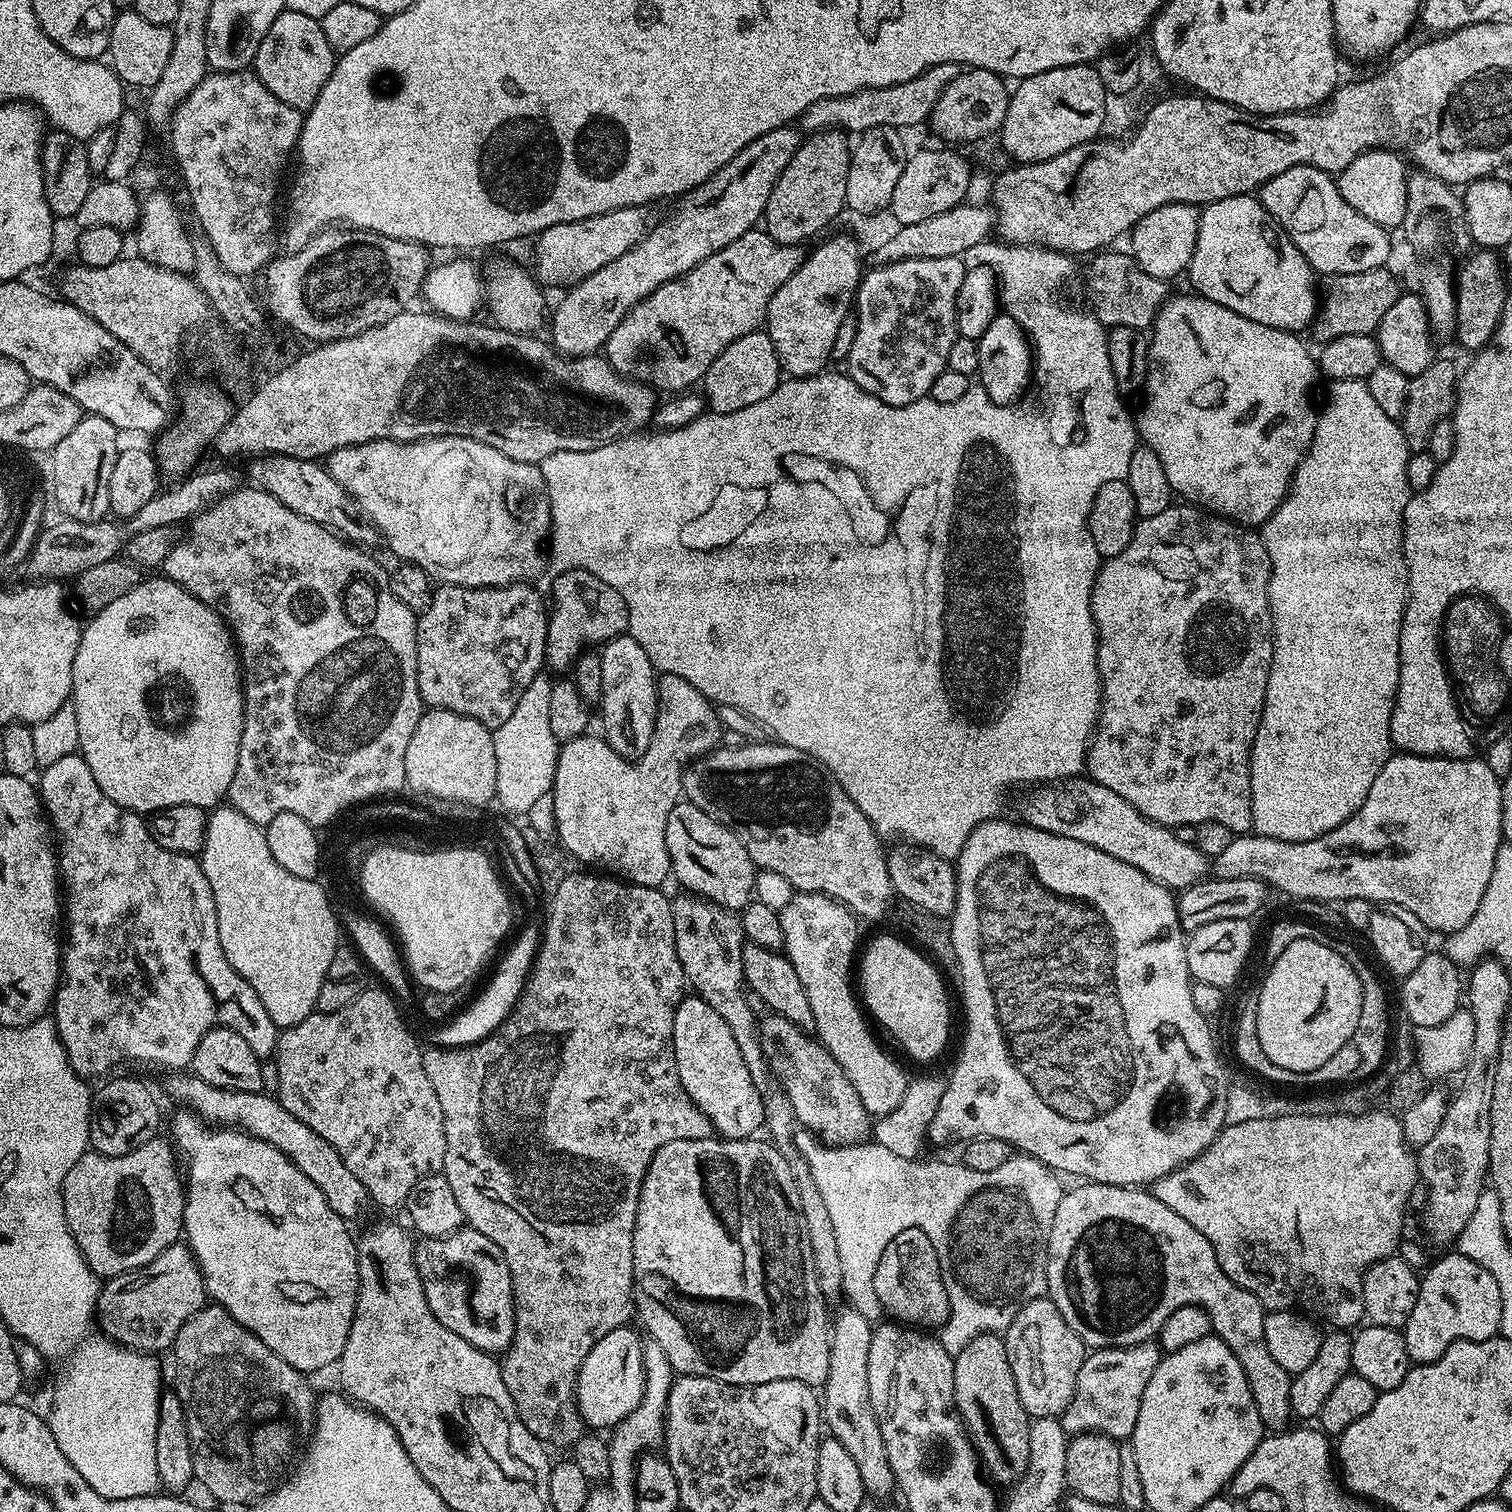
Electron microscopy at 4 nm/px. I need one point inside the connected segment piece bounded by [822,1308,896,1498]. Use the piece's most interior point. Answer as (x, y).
(847, 1416)

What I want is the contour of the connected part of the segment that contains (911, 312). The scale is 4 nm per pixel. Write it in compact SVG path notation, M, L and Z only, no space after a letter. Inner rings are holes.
M959 256L950 258L910 258L889 264L876 264L863 273L854 297L856 333L854 346L846 361L847 375L866 394L874 394L890 406L906 406L925 399L931 393L938 374L948 366L950 346L954 346L956 330L956 299L962 290L965 261Z

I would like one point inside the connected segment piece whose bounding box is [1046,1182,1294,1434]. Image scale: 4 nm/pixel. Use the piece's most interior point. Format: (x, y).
(1120, 1261)

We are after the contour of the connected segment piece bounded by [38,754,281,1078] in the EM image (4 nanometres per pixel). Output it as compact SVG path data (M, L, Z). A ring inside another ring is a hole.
M73 754L73 755L71 755L71 756L67 756L67 757L66 757L66 758L61 758L61 759L60 759L60 760L59 760L59 762L54 762L54 763L53 763L53 764L51 764L51 765L50 765L50 766L46 766L46 767L45 767L45 768L44 768L44 769L43 769L43 770L42 770L42 771L41 771L41 772L40 772L40 773L39 773L39 776L40 776L40 780L39 780L39 779L38 779L38 791L39 791L39 793L40 793L40 802L41 802L41 804L43 804L43 806L44 806L44 810L45 810L45 813L46 813L46 815L47 815L47 817L48 817L48 819L49 819L49 821L50 821L50 827L51 827L51 829L52 829L52 831L53 831L53 833L54 833L54 836L55 836L55 839L56 839L56 840L57 840L57 841L58 841L58 867L59 867L59 869L60 869L60 879L61 879L61 881L62 881L62 908L63 908L63 911L64 911L64 912L65 912L65 913L66 913L66 928L67 928L67 924L68 924L68 936L67 936L67 932L66 932L66 939L65 939L65 940L64 940L64 941L63 941L63 944L62 944L62 959L61 959L61 962L60 962L60 984L59 984L59 986L57 986L57 988L56 988L56 998L55 998L55 1001L54 1001L54 1003L53 1003L53 1005L52 1005L52 1007L51 1007L51 1009L50 1009L50 1012L51 1012L51 1015L52 1015L52 1016L53 1016L53 1017L54 1017L54 1019L55 1019L55 1022L56 1022L56 1033L58 1033L58 1035L60 1035L60 1041L61 1041L61 1042L62 1042L62 1046L63 1046L63 1047L64 1047L64 1049L65 1049L65 1050L66 1050L66 1054L67 1054L67 1055L68 1055L68 1057L69 1057L69 1058L70 1058L70 1066L71 1066L71 1067L72 1067L72 1069L73 1069L73 1070L75 1070L75 1071L76 1071L76 1072L77 1072L77 1073L78 1073L78 1075L79 1075L79 1076L80 1076L80 1077L81 1077L81 1078L89 1078L89 1077L88 1077L88 1076L100 1076L100 1075L101 1075L101 1076L100 1076L100 1077L103 1077L103 1076L104 1076L104 1075L105 1075L105 1074L108 1074L108 1073L104 1073L104 1074L103 1074L103 1072L108 1072L108 1071L110 1071L110 1070L111 1070L111 1068L112 1068L112 1067L114 1067L114 1066L115 1066L115 1064L120 1064L120 1063L122 1063L122 1062L123 1062L123 1060L137 1060L137 1062L138 1062L138 1063L140 1063L140 1064L153 1064L153 1066L154 1066L154 1067L156 1067L156 1068L168 1068L168 1069L167 1069L167 1070L184 1070L184 1069L187 1069L187 1068L188 1068L188 1067L189 1067L189 1065L191 1065L191 1062L192 1062L192 1059L193 1059L193 1058L194 1058L194 1050L195 1050L195 1049L196 1049L196 1047L197 1047L197 1046L198 1046L198 1042L202 1042L202 1038L203 1038L203 1037L204 1037L204 1035L206 1035L206 1033L207 1033L207 1032L209 1032L209 1031L210 1031L210 1029L212 1029L212 1028L229 1028L229 1029L230 1029L230 1030L234 1030L234 1034L242 1034L242 1038L246 1038L246 1046L250 1046L250 1050L254 1050L254 1054L255 1054L255 1055L256 1055L256 1057L257 1057L257 1058L258 1058L258 1059L259 1059L259 1060L261 1060L261 1061L263 1061L263 1060L267 1060L267 1059L269 1059L269 1057L271 1057L271 1056L272 1056L272 1055L273 1055L273 1053L275 1053L275 1051L276 1051L276 1043L277 1043L277 1042L278 1042L278 1038L279 1038L279 1037L280 1037L280 1033L281 1033L281 1029L279 1029L279 1028L277 1028L277 1026L276 1026L276 1023L275 1023L275 1022L274 1022L274 1018L270 1018L270 1014L266 1014L266 1006L262 1006L262 998L258 998L258 994L257 994L257 993L256 993L256 991L255 991L255 990L254 990L254 986L250 986L250 982L246 982L246 978L242 978L242 974L238 974L238 970L234 970L234 966L230 966L230 962L229 962L229 961L228 961L228 959L227 959L227 958L226 958L226 954L222 954L222 942L221 942L221 941L220 941L220 940L219 940L219 939L218 939L218 914L217 914L217 913L216 913L216 907L215 907L215 906L214 906L214 894L213 894L213 893L212 893L212 891L211 891L211 890L210 890L210 882L206 882L206 874L205 874L205 873L204 873L204 871L203 871L203 870L202 870L202 866L201 866L201 865L200 865L200 861L199 861L199 859L197 859L197 857L196 857L196 856L195 856L195 855L191 855L191 856L187 856L187 855L186 855L186 854L182 854L182 853L181 853L181 852L171 852L171 851L170 851L170 850L166 850L166 849L165 849L165 848L163 848L163 847L162 847L162 846L158 846L158 842L154 842L154 838L153 838L153 837L152 837L152 835L151 835L151 834L150 834L150 830L149 830L149 829L148 829L148 820L147 820L147 819L145 819L145 817L144 817L144 816L143 816L143 815L141 815L141 813L139 813L139 812L130 812L130 811L128 811L128 809L126 809L126 808L123 808L123 807L122 807L122 806L118 806L118 805L117 805L117 804L115 804L115 803L114 803L114 801L112 801L112 800L111 800L111 799L110 799L110 798L106 798L106 794L102 794L102 790L101 790L101 789L100 789L100 787L99 787L99 786L98 786L98 782L94 782L94 778L93 778L93 777L92 777L92 775L91 775L91 774L90 774L90 766L86 766L86 762L85 762L85 761L84 761L84 757L83 757L83 756L81 756L81 755L79 755L79 754Z

